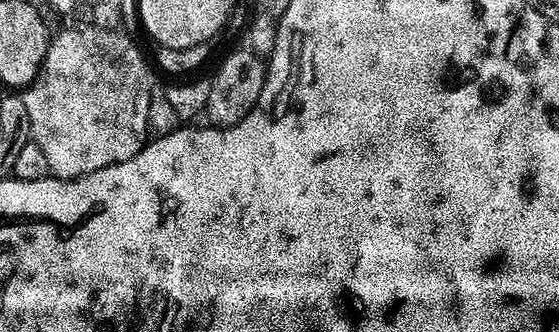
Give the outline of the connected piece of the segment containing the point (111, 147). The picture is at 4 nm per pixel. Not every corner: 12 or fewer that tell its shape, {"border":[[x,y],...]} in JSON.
{"border":[[120,30],[56,32],[24,92],[58,179],[135,157],[149,67]]}

